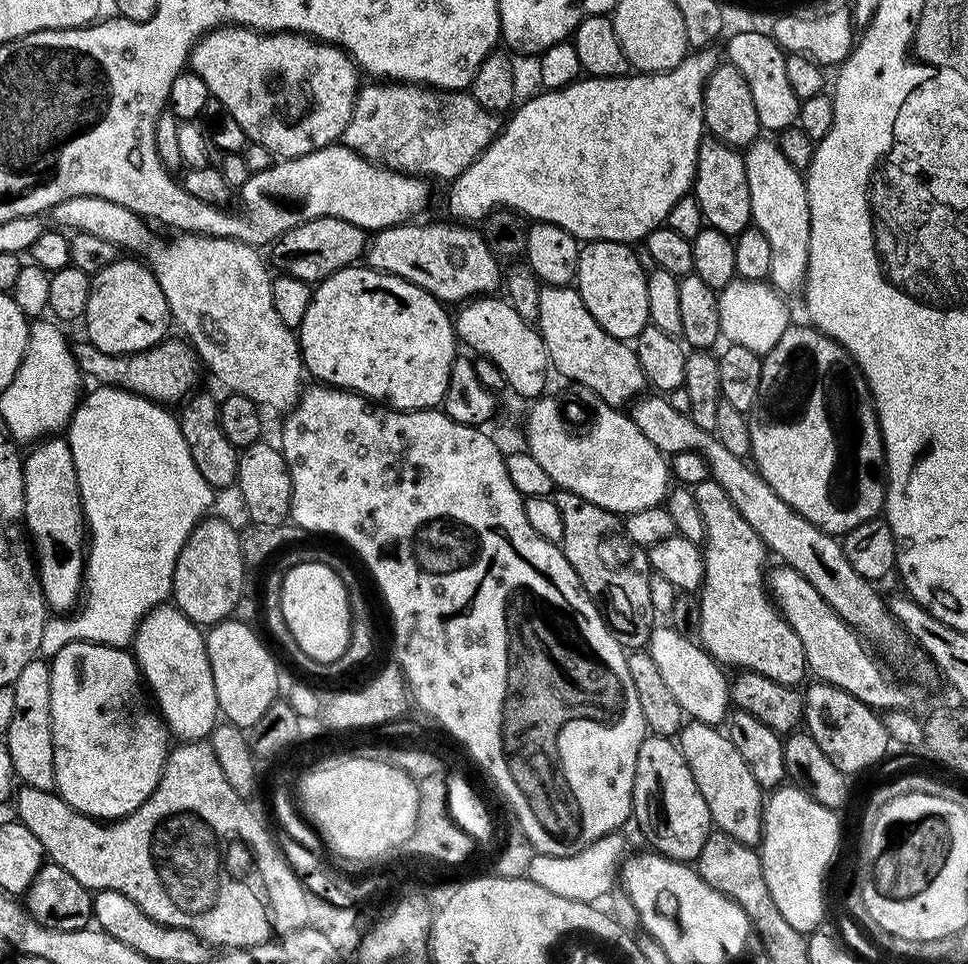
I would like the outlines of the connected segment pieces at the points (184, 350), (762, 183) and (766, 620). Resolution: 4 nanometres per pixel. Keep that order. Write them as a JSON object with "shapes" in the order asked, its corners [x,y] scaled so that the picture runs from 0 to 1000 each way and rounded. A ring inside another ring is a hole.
{"shapes":[[[[171,351],[151,364],[130,369],[110,368],[90,353],[77,354],[74,357],[74,369],[88,391],[93,390],[108,401],[129,402],[162,418],[185,418],[201,404],[199,401],[205,394],[207,377],[191,354],[178,352]]],[[[773,156],[768,159],[769,175],[771,176],[771,189],[775,199],[775,218],[777,219],[777,232],[782,239],[789,244],[791,251],[795,251],[795,284],[793,290],[799,299],[806,305],[812,303],[825,304],[831,298],[832,290],[835,289],[835,256],[837,255],[837,214],[835,213],[835,193],[832,184],[829,182],[827,175],[817,170],[805,156],[799,158],[777,158],[781,156]]],[[[732,497],[717,503],[721,529],[725,529],[725,539],[729,553],[729,563],[726,565],[727,585],[732,594],[744,593],[749,589],[752,599],[744,598],[741,602],[728,601],[725,613],[722,615],[724,641],[726,643],[725,668],[736,682],[745,690],[757,689],[757,694],[771,697],[782,697],[805,710],[825,711],[825,705],[833,701],[835,688],[829,674],[829,665],[824,658],[812,645],[809,635],[800,626],[791,609],[791,589],[789,580],[794,580],[795,574],[790,568],[787,558],[779,554],[779,546],[762,533],[758,521],[754,521],[752,510],[742,504],[742,500]]]]}

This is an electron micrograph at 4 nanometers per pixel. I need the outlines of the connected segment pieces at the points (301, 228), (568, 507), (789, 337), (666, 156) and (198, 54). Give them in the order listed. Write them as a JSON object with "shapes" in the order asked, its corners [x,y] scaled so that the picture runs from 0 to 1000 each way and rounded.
{"shapes":[[[[334,224],[313,228],[281,250],[279,274],[294,286],[303,286],[325,297],[338,286],[344,286],[349,280],[365,277],[371,271],[368,269],[371,266],[373,269],[377,265],[381,248],[381,242],[377,238],[366,234],[364,230],[357,230],[353,226]]],[[[575,509],[572,518],[581,532],[583,578],[599,596],[607,617],[622,632],[628,650],[636,657],[646,673],[664,673],[676,650],[671,624],[675,591],[669,583],[668,572],[646,554],[642,536],[637,532],[627,531],[622,525],[614,525],[614,521],[605,521],[605,517],[597,517],[597,512],[592,510]]],[[[827,334],[827,336],[819,335],[814,339],[808,346],[808,351],[804,353],[804,357],[789,367],[787,372],[789,379],[787,380],[787,396],[783,405],[783,413],[776,427],[772,428],[775,463],[777,464],[775,477],[781,489],[795,504],[795,508],[800,508],[800,512],[804,512],[804,517],[808,517],[808,521],[812,521],[812,525],[824,529],[824,533],[829,533],[829,537],[841,541],[841,546],[845,546],[849,551],[856,552],[857,555],[865,558],[871,558],[878,550],[890,546],[890,541],[906,538],[910,534],[915,513],[913,455],[909,449],[905,423],[901,420],[901,406],[897,402],[897,397],[893,395],[888,381],[880,373],[879,367],[862,351],[857,351],[851,344],[846,344],[844,340],[840,340],[834,334]]],[[[723,52],[716,53],[707,59],[704,66],[696,68],[690,75],[600,81],[587,87],[584,91],[562,93],[557,96],[559,100],[548,101],[541,109],[538,107],[524,121],[525,126],[523,123],[520,126],[517,136],[508,144],[507,157],[503,161],[495,162],[476,183],[472,183],[470,187],[466,188],[464,195],[467,196],[463,199],[463,220],[467,224],[464,225],[471,230],[496,230],[500,225],[517,217],[534,221],[550,230],[581,234],[581,239],[585,239],[600,251],[633,249],[652,254],[654,251],[664,250],[665,246],[671,243],[671,239],[683,235],[689,229],[695,214],[704,205],[712,202],[717,195],[719,161],[723,155],[724,144],[729,137],[727,132],[727,87],[738,70],[738,62],[727,57],[731,56]]],[[[232,27],[223,29],[220,33],[212,33],[198,49],[198,57],[196,59],[197,74],[205,77],[205,81],[209,81],[209,85],[213,85],[215,90],[215,99],[220,105],[223,104],[228,109],[230,115],[237,116],[242,122],[242,127],[246,127],[246,131],[250,131],[253,142],[257,146],[260,145],[264,149],[270,149],[277,158],[282,158],[282,163],[292,164],[294,166],[303,166],[305,162],[315,162],[330,154],[338,154],[346,150],[352,144],[357,135],[357,127],[362,127],[362,118],[364,117],[364,107],[368,104],[368,98],[373,90],[373,76],[366,73],[364,59],[351,50],[347,50],[343,46],[337,46],[330,41],[324,41],[320,37],[307,37],[305,33],[263,33],[261,29],[246,29],[243,27]]]]}

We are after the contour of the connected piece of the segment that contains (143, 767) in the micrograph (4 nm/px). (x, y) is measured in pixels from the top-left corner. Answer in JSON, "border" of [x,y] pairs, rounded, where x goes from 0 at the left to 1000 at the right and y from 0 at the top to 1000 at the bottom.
{"border":[[[76,664],[53,682],[52,692],[57,821],[76,841],[94,846],[96,851],[115,853],[133,846],[151,832],[151,828],[155,828],[155,824],[159,824],[176,779],[174,755],[149,723],[150,711],[139,679],[126,672],[115,672],[112,668]]]}

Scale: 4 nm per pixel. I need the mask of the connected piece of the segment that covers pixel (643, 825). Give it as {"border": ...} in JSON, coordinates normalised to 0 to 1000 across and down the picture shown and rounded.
{"border":[[[677,761],[666,763],[655,799],[653,846],[662,865],[682,887],[690,888],[693,892],[717,894],[725,886],[729,869],[738,862],[737,853],[713,795],[697,767]]]}

